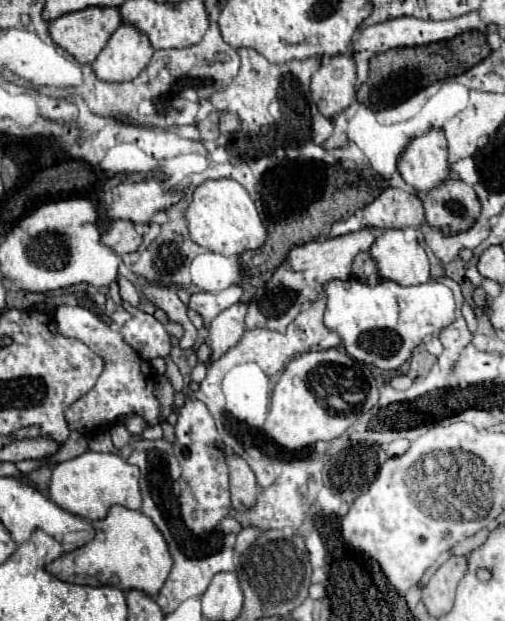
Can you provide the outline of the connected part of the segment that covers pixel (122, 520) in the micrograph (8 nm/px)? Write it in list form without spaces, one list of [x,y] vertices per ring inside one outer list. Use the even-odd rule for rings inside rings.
[[[122,506],[110,508],[106,520],[92,522],[94,540],[76,548],[74,552],[62,554],[52,564],[46,564],[46,572],[58,576],[70,584],[82,586],[116,586],[120,590],[140,590],[154,598],[162,584],[166,582],[172,558],[164,536],[156,530],[154,522],[138,510],[128,510]]]

